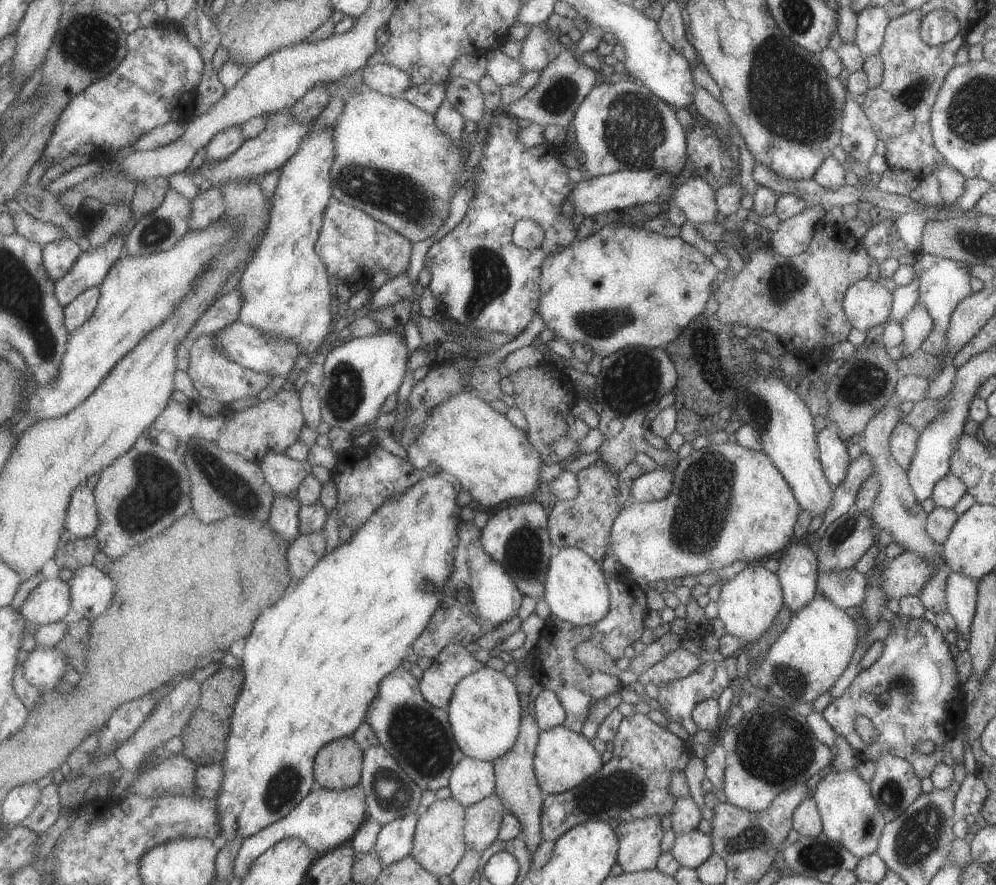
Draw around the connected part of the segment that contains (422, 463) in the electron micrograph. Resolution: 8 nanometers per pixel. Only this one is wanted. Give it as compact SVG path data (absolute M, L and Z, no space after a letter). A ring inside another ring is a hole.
M468 386L454 398L436 406L426 422L422 436L410 446L409 459L416 468L427 472L432 464L440 464L442 473L449 475L486 508L496 508L506 500L526 498L542 489L545 481L540 472L546 460L533 446L529 430L518 428L512 420L482 400Z

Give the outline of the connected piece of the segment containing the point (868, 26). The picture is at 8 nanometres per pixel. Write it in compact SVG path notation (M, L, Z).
M866 6L858 13L858 26L855 43L862 50L865 58L878 54L883 45L886 27L891 21L886 13L886 7Z

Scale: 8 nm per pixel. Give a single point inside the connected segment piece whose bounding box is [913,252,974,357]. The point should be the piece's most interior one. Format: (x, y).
(943, 283)

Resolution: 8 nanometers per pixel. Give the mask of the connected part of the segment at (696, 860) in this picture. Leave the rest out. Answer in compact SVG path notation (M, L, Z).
M698 829L675 834L675 836L676 840L671 853L682 867L698 868L714 853L712 836Z

